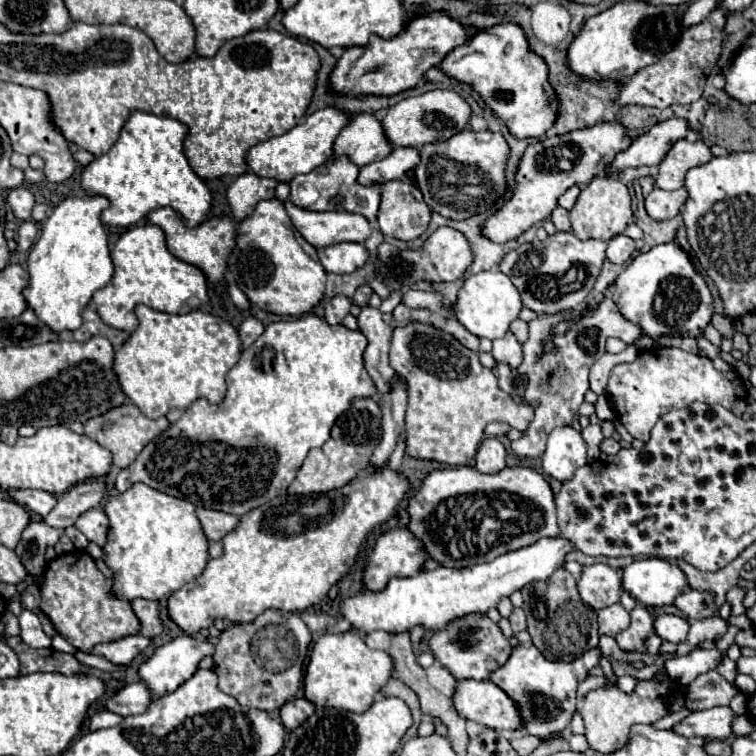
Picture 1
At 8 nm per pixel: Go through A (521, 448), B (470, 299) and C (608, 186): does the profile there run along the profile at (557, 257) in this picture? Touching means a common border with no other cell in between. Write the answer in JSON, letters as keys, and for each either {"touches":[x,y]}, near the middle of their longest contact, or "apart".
{"A":{"touches":[561,311]},"B":{"touches":[513,284]},"C":{"touches":[587,239]}}

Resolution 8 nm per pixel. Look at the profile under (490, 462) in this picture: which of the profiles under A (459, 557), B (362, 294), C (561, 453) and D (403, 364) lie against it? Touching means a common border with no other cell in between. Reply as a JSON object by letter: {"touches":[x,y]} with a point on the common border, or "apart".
{"A":{"touches":[488,473]},"B":"apart","C":"apart","D":{"touches":[476,450]}}

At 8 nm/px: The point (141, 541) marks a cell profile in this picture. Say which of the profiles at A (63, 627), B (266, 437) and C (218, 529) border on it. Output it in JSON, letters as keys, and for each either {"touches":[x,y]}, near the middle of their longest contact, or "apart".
{"A":{"touches":[115,595]},"B":{"touches":[158,490]},"C":{"touches":[200,525]}}

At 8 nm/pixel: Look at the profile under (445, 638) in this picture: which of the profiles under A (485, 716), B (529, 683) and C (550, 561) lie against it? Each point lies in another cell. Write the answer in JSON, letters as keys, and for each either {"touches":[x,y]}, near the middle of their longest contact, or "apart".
{"A":{"touches":[473,678]},"B":{"touches":[501,665]},"C":{"touches":[457,618]}}

